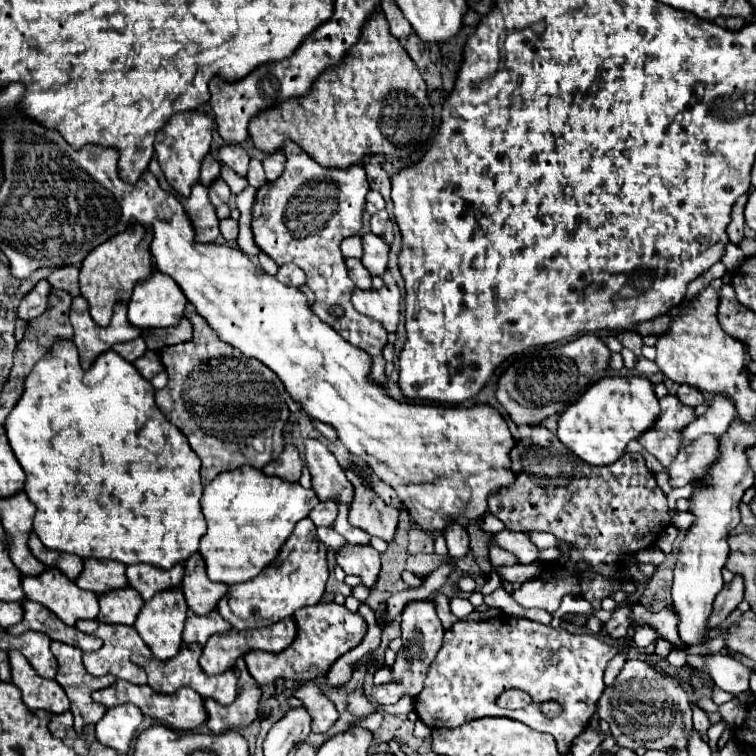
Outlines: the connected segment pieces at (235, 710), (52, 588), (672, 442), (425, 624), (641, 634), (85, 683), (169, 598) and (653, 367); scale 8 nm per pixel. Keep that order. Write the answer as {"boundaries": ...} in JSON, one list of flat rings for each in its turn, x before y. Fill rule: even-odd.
{"boundaries":[[[238,659,236,669,238,669,238,695,232,705,222,707,214,699,204,699,208,711,208,727,212,733,224,733,234,727,244,727,256,719,260,685,248,673,244,659]],[[46,567,36,577,22,577,22,589,26,599,42,603,66,625,76,625,78,619,96,619,100,609,98,595,82,591,58,567]],[[666,395,660,399,660,415,652,423,646,435,638,437,638,443,652,453,664,467,668,467,682,443,682,431,688,423,696,419,692,407,682,405,674,395]],[[432,599,410,601,402,611,402,641,404,641,404,647,398,653,396,663,392,667,392,683,374,687,372,693,370,693,372,701,378,703,380,707,384,707,384,705,396,703,404,695,416,697,422,691,422,685,424,685,426,671,428,671,430,663,434,661,436,653,442,647,442,639,444,639,444,627,442,627,442,623,436,615,436,603]],[[647,625,636,626,634,630,633,643,637,648,646,648,654,640,661,638,652,627]],[[52,641,52,653,58,659,58,673,56,681,62,685,70,699,70,711,74,713,74,729,80,733,84,725,98,723,102,719,106,707,102,703,94,703,92,693,104,689,116,681,114,675,92,677,84,671,82,665,82,651,78,647,70,647,60,641]],[[176,587,176,589,170,589,170,591,160,591,150,601,146,601,142,605,142,611,136,617,134,627,140,633,140,637,146,641,146,645,150,647,152,655,160,661,166,661,166,659,174,657,182,647,182,629,184,629,186,617,188,617,186,599,182,595,182,589]],[[636,357,636,371,638,371,640,375,650,377,650,375,658,373,658,365,656,365,654,361,646,359,646,357]]]}

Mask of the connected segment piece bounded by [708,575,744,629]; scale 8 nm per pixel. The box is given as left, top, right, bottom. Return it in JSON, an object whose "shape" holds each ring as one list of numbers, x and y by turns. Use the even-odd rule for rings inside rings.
{"shape":[[736,575,732,583,724,585,724,589,716,595,716,601,714,601,714,611,710,615,710,623,708,627,714,629,718,625,724,623,724,619,738,607,738,603,744,599,744,583,742,583,742,577]]}

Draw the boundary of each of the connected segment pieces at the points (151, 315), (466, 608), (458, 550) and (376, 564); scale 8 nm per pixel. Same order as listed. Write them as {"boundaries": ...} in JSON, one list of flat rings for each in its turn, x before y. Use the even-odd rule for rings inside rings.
{"boundaries":[[[154,271,150,279,144,279,134,287,128,303,128,319,140,329,170,327,182,319,186,301,186,295,174,279]],[[458,597,450,599,449,606,452,613,459,619,465,619,475,609,468,599]],[[450,527,444,537,448,543,448,555,452,559,462,559,468,553,468,533,464,527]],[[344,545,338,551,338,565,346,575,358,575,362,579,362,585,372,591,380,573,380,553,370,545]]]}

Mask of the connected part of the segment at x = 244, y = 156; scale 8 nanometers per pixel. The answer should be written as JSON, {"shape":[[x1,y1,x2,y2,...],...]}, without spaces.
{"shape":[[222,145,218,151,218,159,228,165,232,171,236,171,240,177,248,175,248,163,250,157,240,145]]}

